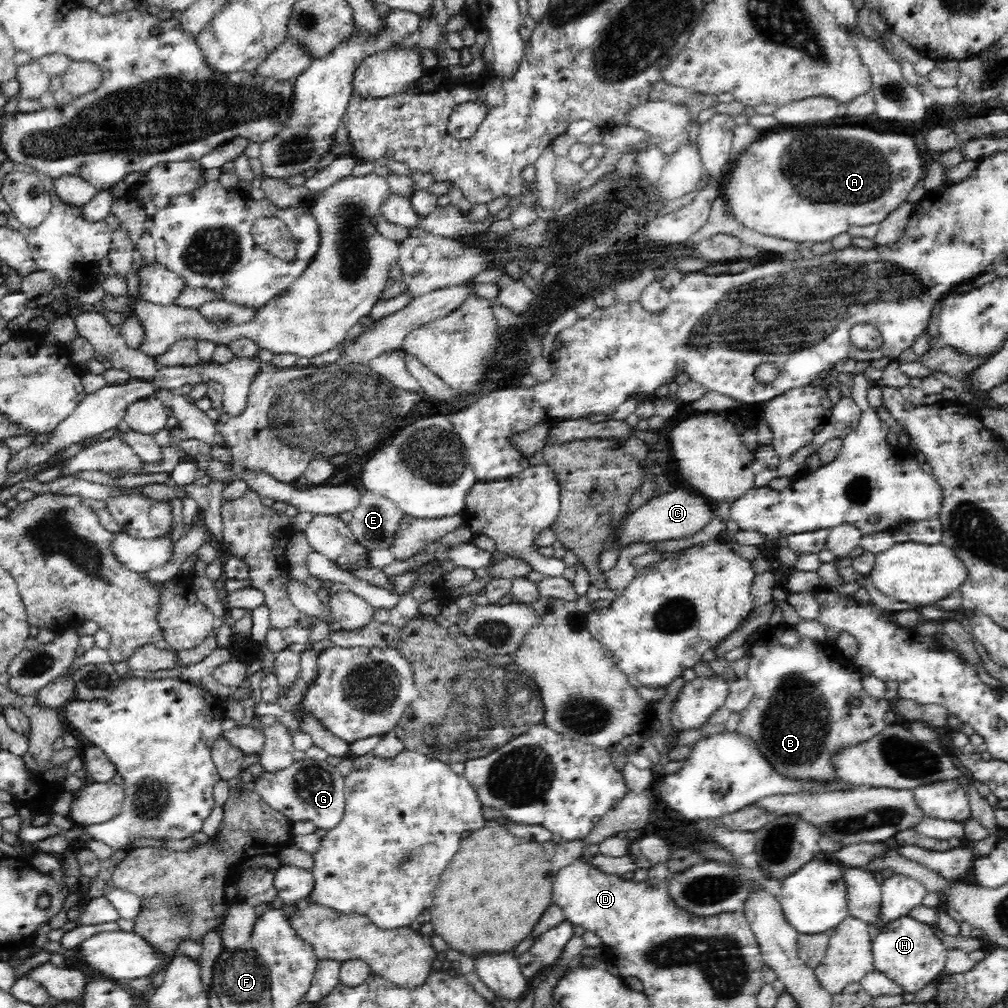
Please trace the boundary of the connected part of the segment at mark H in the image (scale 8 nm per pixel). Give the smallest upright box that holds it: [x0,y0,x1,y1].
[872,914,947,994]

